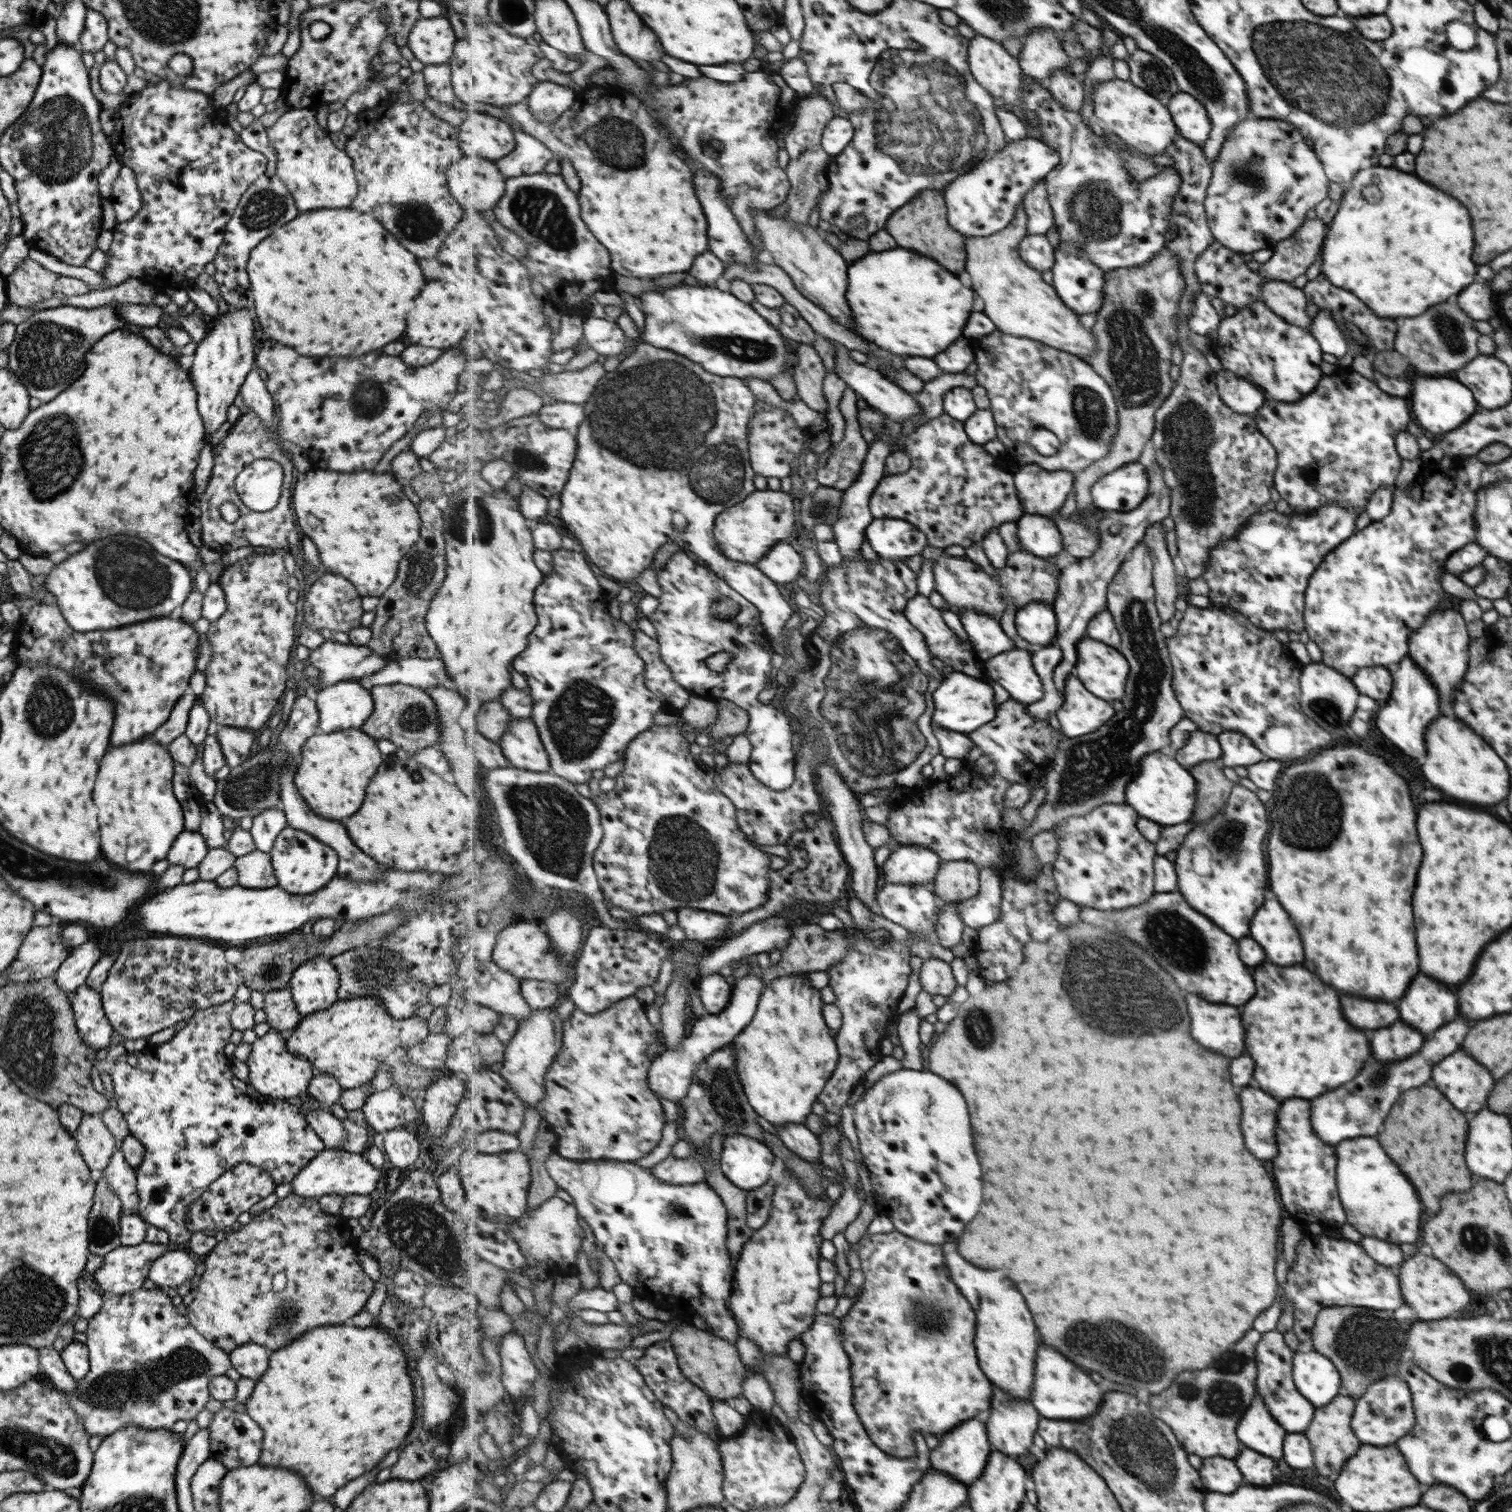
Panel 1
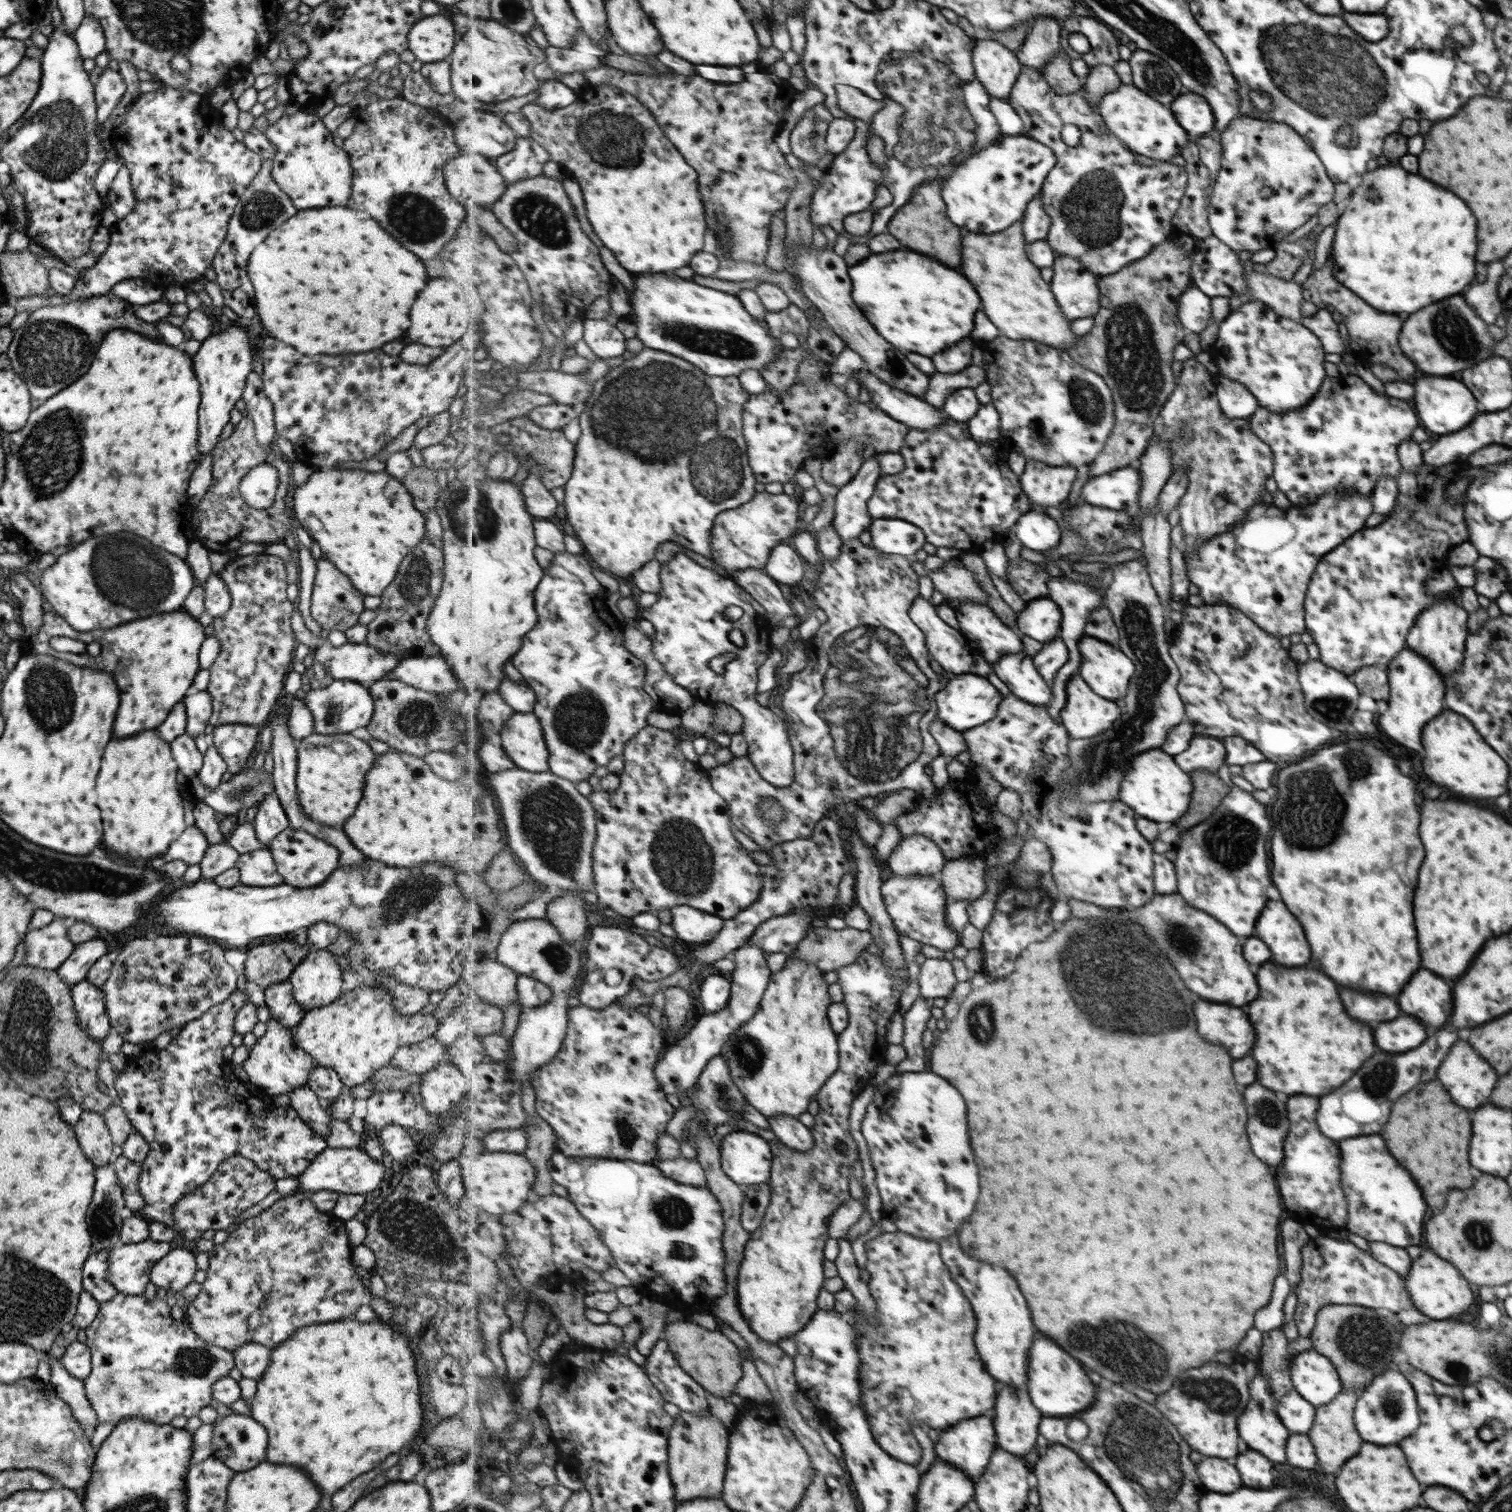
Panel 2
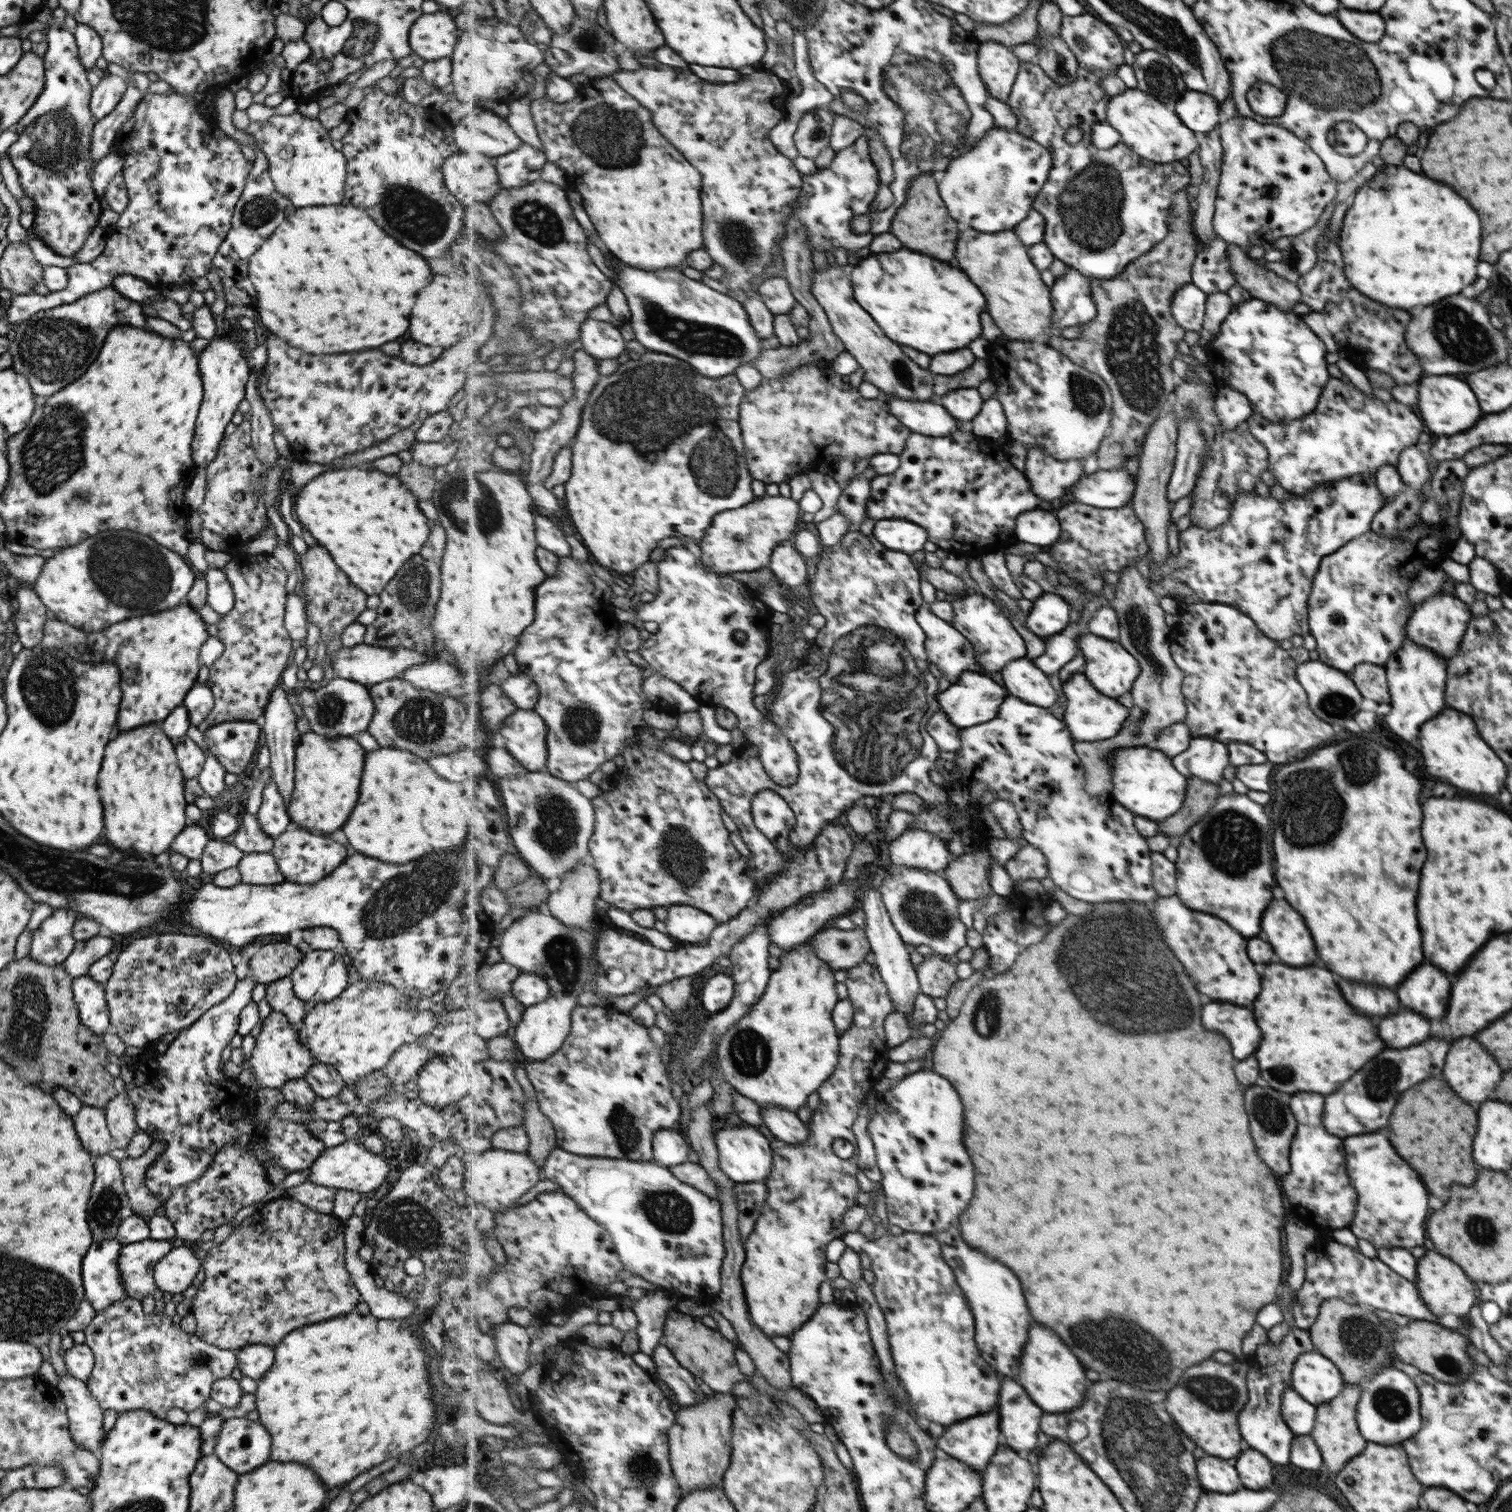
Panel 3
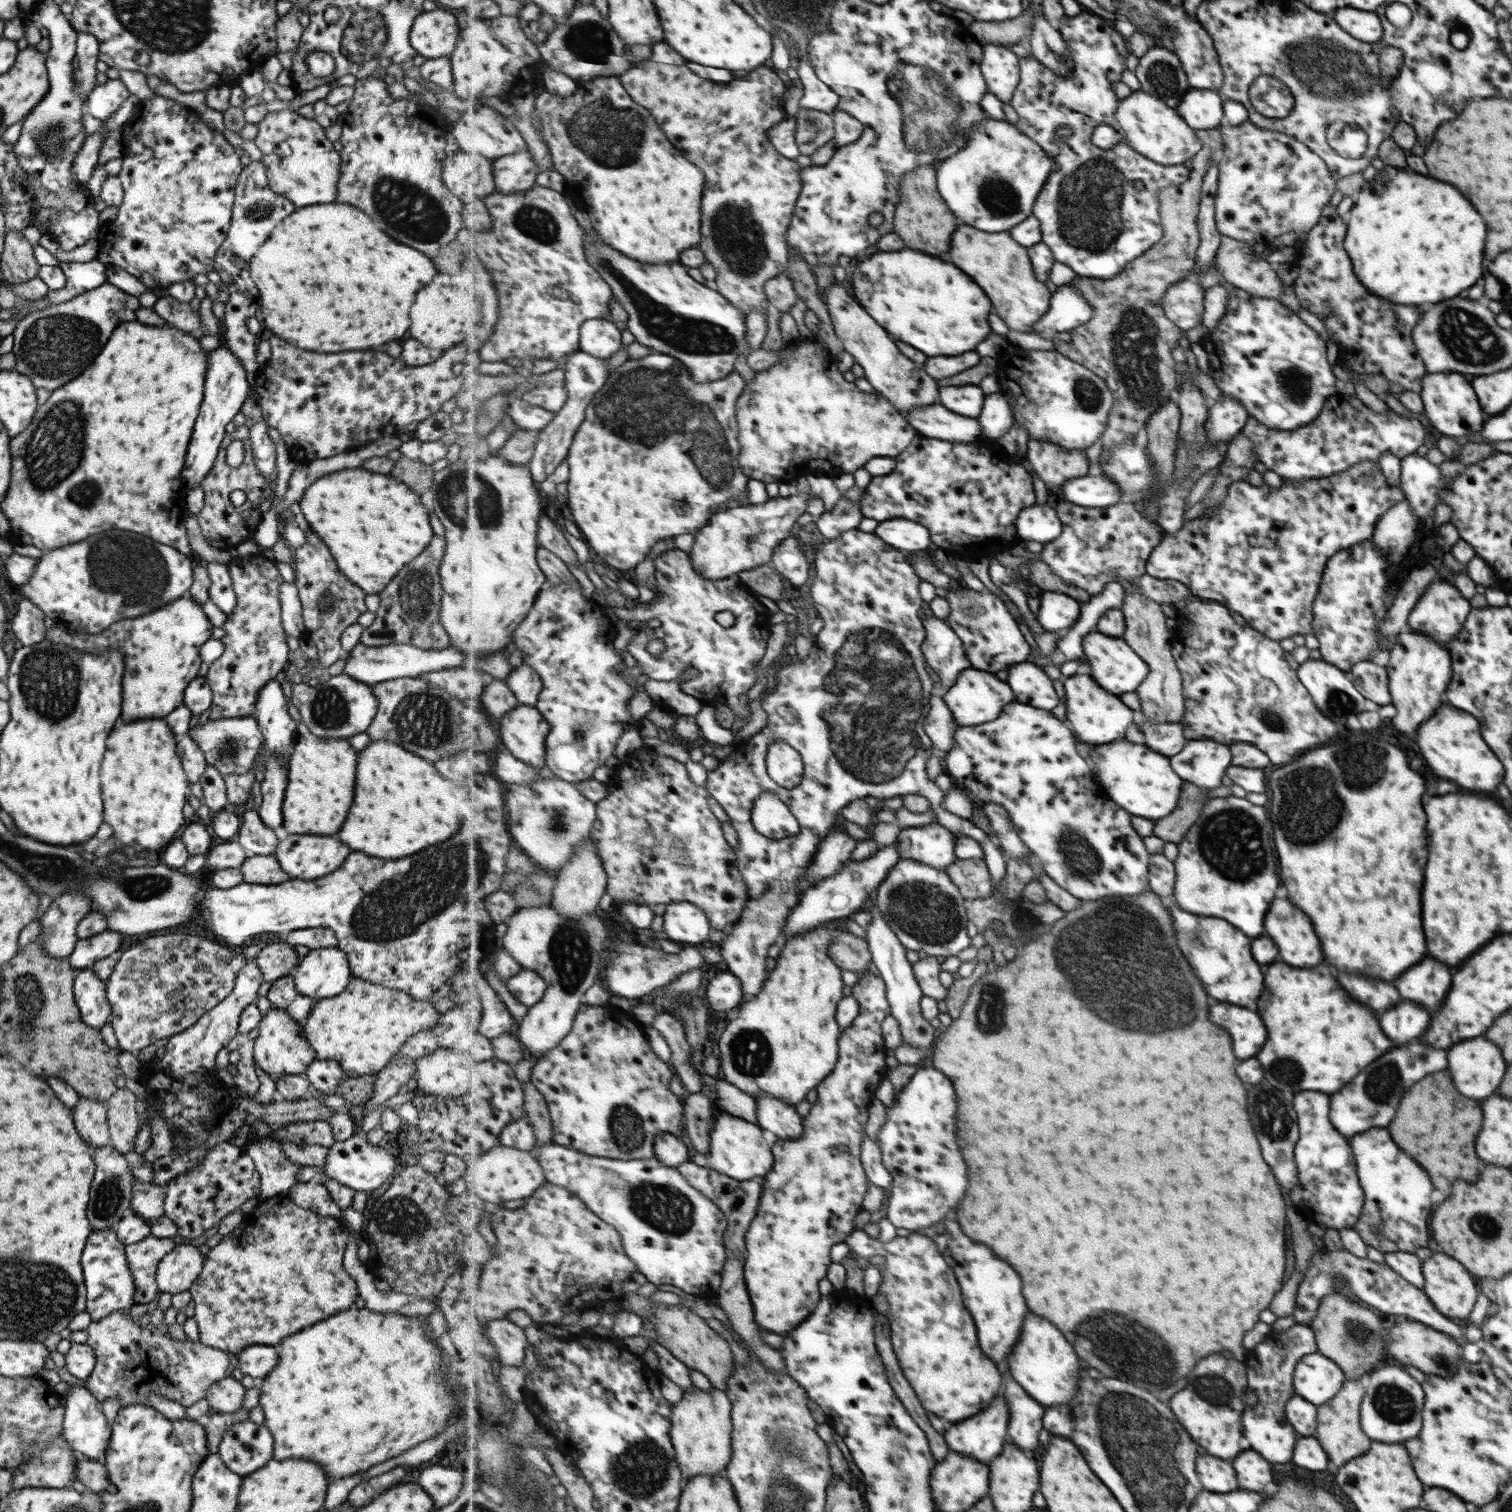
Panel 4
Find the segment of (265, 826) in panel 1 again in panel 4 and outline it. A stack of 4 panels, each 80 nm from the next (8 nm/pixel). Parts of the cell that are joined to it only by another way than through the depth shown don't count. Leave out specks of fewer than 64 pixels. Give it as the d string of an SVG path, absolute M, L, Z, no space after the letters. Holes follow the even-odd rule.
M263 752L261 758L265 761L263 780L260 782L262 801L256 813L261 822L273 829L282 823L281 807L287 771L286 766L275 755Z

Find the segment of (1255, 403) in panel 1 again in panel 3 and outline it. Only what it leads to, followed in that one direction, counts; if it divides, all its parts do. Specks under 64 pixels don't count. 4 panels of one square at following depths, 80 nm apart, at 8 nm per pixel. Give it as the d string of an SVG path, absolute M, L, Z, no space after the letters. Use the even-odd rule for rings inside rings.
M1218 385L1213 398L1214 413L1221 430L1233 430L1253 412L1250 402L1238 390Z

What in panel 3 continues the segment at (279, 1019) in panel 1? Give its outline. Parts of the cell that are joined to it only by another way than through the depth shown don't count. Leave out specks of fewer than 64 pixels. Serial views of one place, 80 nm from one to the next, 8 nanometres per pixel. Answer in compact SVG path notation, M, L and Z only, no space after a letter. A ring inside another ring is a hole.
M288 977L267 985L264 998L271 1011L283 1014L287 1022L294 1027L301 1025L309 1007L305 1001L299 1000L293 994L291 980Z

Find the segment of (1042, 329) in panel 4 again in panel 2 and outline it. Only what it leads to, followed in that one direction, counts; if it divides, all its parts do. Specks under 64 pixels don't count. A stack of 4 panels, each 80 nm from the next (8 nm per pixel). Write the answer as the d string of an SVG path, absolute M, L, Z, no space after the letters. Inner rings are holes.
M1061 254L1056 258L1054 264L1054 277L1050 284L1052 285L1055 298L1058 299L1059 306L1062 307L1063 314L1066 314L1070 320L1077 318L1094 318L1102 306L1102 291L1099 290L1099 279L1104 276L1097 276L1091 271L1087 271L1086 266L1078 258Z

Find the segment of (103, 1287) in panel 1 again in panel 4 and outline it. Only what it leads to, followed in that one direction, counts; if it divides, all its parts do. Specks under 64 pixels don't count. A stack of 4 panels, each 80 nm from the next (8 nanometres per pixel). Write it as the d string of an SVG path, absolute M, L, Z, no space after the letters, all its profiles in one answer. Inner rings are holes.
M150 1234L139 1242L124 1245L127 1266L133 1277L135 1304L151 1302L157 1296L157 1264L175 1245L170 1238L155 1238Z

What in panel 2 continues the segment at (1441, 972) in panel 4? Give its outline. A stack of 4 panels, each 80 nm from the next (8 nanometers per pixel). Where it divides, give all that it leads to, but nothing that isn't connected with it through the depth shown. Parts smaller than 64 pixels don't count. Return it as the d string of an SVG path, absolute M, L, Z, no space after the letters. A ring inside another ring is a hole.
M1425 968L1411 978L1411 986L1397 998L1403 1012L1417 1018L1423 1026L1439 1026L1451 1014L1451 988Z

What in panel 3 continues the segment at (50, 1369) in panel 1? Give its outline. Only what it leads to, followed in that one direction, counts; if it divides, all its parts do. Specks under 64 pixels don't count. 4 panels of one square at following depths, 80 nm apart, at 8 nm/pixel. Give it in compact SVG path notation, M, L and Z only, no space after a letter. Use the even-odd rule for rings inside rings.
M69 1375L58 1377L56 1385L66 1408L67 1431L71 1441L85 1451L97 1455L104 1436L102 1410L85 1383Z

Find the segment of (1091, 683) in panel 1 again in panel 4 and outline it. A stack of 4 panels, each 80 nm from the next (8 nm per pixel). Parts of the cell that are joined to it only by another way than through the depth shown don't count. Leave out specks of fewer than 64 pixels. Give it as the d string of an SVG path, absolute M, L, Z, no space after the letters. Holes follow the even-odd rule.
M1095 631L1087 634L1083 641L1085 655L1090 662L1090 674L1105 690L1113 694L1133 692L1146 678L1149 667L1143 659L1131 650L1131 646L1123 637L1114 637Z

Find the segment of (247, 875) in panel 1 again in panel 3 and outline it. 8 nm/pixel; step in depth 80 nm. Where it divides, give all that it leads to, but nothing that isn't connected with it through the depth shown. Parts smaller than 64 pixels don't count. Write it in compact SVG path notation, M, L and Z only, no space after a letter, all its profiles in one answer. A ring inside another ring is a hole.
M270 852L243 853L237 863L240 882L250 885L275 885L284 881Z

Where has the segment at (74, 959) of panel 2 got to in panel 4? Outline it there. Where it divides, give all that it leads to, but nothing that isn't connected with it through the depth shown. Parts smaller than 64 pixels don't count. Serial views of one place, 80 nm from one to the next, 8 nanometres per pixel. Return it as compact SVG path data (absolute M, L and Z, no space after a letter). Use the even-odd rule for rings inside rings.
M106 929L99 934L77 939L67 964L74 972L89 969L95 962L119 950L123 935Z

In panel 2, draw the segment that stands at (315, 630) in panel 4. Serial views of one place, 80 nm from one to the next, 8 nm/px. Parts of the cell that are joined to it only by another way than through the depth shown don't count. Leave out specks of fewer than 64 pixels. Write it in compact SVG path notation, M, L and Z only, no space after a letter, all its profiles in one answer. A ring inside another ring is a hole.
M321 556L319 560L315 560L315 568L309 614L321 629L327 630L327 632L331 632L331 630L344 632L344 630L357 623L357 617L364 610L364 595L339 570L335 570L335 566L331 566L331 562L327 562L325 556Z

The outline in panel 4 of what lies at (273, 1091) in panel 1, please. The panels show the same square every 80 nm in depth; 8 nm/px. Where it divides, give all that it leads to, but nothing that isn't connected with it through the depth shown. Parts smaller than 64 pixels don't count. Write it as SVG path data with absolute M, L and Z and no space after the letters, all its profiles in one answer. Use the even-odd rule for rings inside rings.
M269 1008L260 1018L253 1042L252 1057L255 1065L269 1074L272 1082L283 1074L303 1075L307 1065L315 1059L314 1050L302 1033L302 1023L293 1022L285 1010Z

